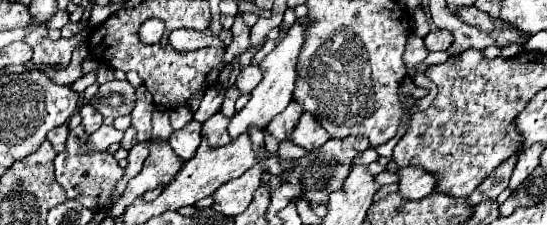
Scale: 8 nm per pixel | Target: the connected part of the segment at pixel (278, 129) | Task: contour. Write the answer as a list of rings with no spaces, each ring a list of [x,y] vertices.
[[[290,102],[290,106],[286,106],[286,110],[282,114],[278,114],[270,120],[270,124],[266,126],[266,132],[270,136],[274,136],[278,142],[292,140],[292,132],[294,132],[294,126],[298,124],[300,114],[302,114],[302,108],[296,102]]]

